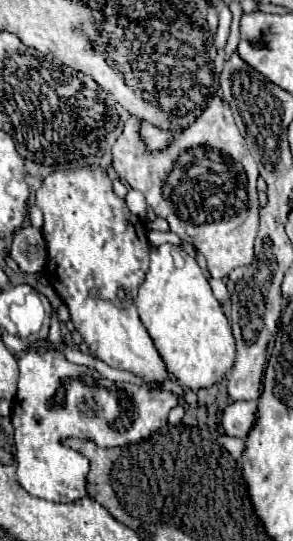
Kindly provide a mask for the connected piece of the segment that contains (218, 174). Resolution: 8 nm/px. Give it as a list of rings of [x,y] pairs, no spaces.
[[[212,98],[212,104],[190,124],[180,136],[166,146],[166,150],[146,150],[146,144],[140,138],[142,120],[130,116],[124,124],[124,132],[112,148],[112,166],[120,180],[128,182],[130,188],[144,194],[146,204],[154,210],[158,218],[168,220],[170,230],[178,234],[184,242],[194,244],[194,248],[206,258],[212,278],[220,280],[220,274],[228,274],[236,266],[250,266],[254,256],[254,236],[258,232],[258,166],[252,160],[248,146],[238,132],[230,108],[220,100]]]

